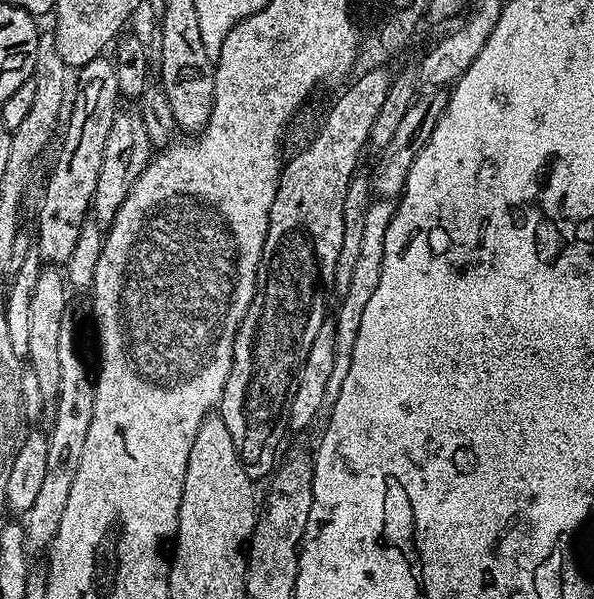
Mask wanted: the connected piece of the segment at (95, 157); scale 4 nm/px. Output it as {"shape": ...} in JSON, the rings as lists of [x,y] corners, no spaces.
{"shape":[[[101,57],[90,61],[86,66],[79,68],[78,75],[80,92],[76,95],[76,104],[73,107],[71,104],[70,114],[62,131],[64,144],[61,145],[60,152],[56,155],[56,164],[48,175],[48,184],[44,187],[44,200],[40,203],[40,216],[36,219],[36,247],[44,261],[52,265],[67,264],[70,253],[74,253],[74,245],[78,245],[78,233],[82,233],[82,225],[89,222],[94,189],[98,189],[98,173],[102,173],[102,153],[106,149],[106,137],[110,134],[110,125],[114,125],[114,117],[118,110],[116,102],[121,102],[122,99],[116,76],[116,64],[111,58]]]}

